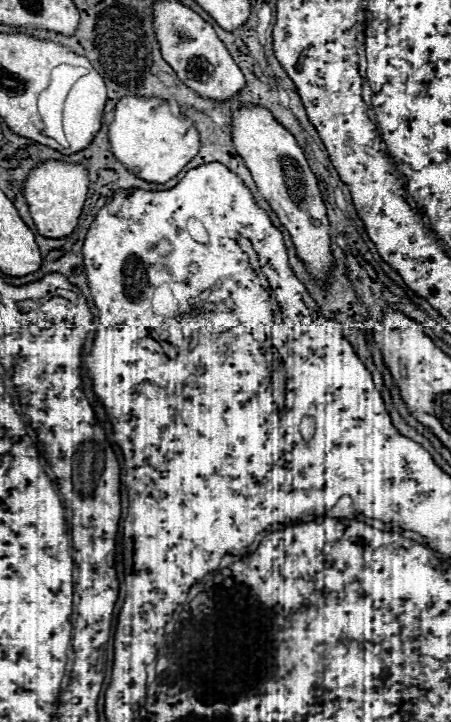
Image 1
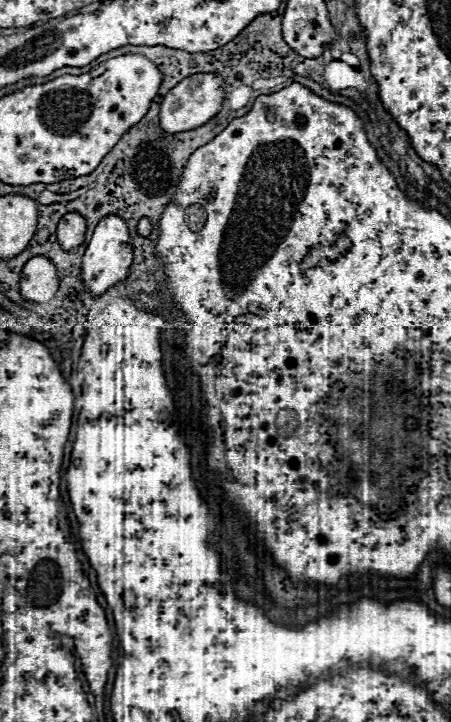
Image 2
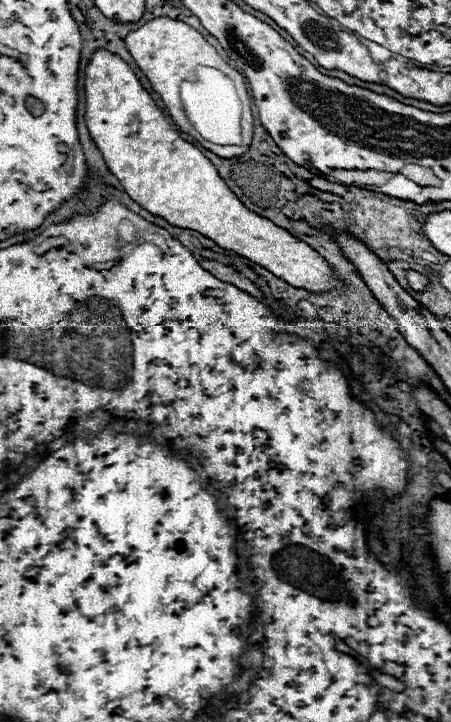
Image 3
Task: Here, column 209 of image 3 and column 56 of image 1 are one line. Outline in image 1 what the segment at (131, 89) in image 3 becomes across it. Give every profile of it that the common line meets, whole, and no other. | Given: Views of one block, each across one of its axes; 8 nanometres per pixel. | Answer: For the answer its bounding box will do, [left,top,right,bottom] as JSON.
[24,160,88,238]

